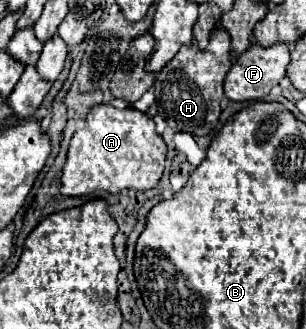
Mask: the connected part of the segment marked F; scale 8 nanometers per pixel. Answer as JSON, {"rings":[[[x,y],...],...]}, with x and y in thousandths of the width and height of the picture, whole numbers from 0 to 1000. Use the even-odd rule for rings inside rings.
{"rings":[[[824,134],[797,164],[771,176],[758,207],[732,243],[732,280],[752,304],[856,304],[928,231],[935,201],[948,188],[941,134],[889,134],[876,146],[850,146],[850,134]]]}

